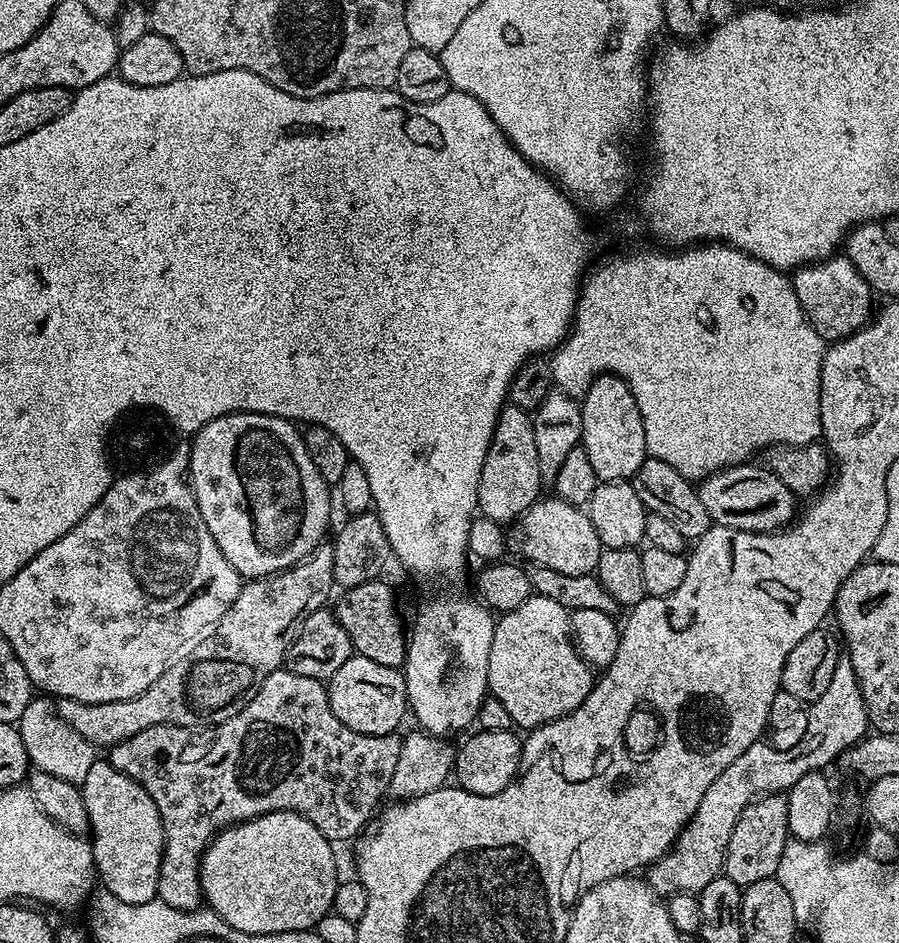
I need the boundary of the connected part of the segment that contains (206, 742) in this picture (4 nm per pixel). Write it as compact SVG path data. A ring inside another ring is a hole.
M282 666L277 672L271 672L260 683L260 687L257 688L251 700L244 705L241 712L234 714L234 718L221 724L213 724L211 728L199 730L174 726L173 724L150 726L150 730L142 730L142 734L134 734L134 738L126 738L126 742L118 742L113 748L107 749L106 759L114 766L114 770L122 770L122 774L137 780L146 790L146 794L150 794L150 798L154 798L154 806L158 806L158 814L162 818L162 830L164 831L164 853L158 874L157 897L178 910L193 912L202 904L200 859L203 858L204 851L212 843L216 834L226 828L231 828L234 824L243 824L246 820L253 820L271 812L297 812L302 818L309 820L329 842L352 839L355 841L365 831L366 825L373 819L377 809L381 807L380 799L385 799L390 786L390 778L394 778L394 766L398 766L400 741L401 737L396 734L375 736L374 734L358 734L358 730L350 730L350 726L338 722L338 714L334 714L334 710L330 710L325 681L306 678L302 674L294 674L287 666Z

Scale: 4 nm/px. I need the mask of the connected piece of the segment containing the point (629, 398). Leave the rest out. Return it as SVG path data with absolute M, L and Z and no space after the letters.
M602 375L586 390L580 400L582 414L582 438L580 443L594 466L597 481L627 480L636 475L638 466L647 460L646 430L642 426L642 414L630 386L617 376Z

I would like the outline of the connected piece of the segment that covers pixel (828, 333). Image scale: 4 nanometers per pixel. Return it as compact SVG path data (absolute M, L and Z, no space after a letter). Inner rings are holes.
M833 254L827 260L797 268L791 273L790 279L810 326L814 326L814 330L818 330L826 342L845 340L873 319L872 287L843 254Z

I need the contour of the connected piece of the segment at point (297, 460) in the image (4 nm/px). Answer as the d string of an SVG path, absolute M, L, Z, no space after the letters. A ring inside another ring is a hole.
M231 412L228 416L214 418L206 426L202 426L200 431L191 437L192 452L188 456L188 472L190 473L190 487L196 496L196 505L202 514L202 522L206 522L206 530L218 542L218 550L234 566L234 570L242 578L259 578L261 576L273 576L276 572L284 572L288 568L294 567L299 560L304 560L318 545L325 543L328 532L328 523L332 520L332 504L334 508L334 496L330 491L330 485L318 474L318 466L310 462L310 454L306 454L304 437L298 431L297 425L291 420L283 420L277 416L267 416L257 412Z

